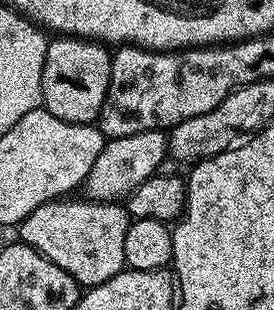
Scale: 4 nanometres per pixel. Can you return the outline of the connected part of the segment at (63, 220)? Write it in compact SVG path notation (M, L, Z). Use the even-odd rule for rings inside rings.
M50 201L39 205L19 225L20 242L46 255L82 288L97 287L125 267L123 241L131 222L128 206L120 202Z

